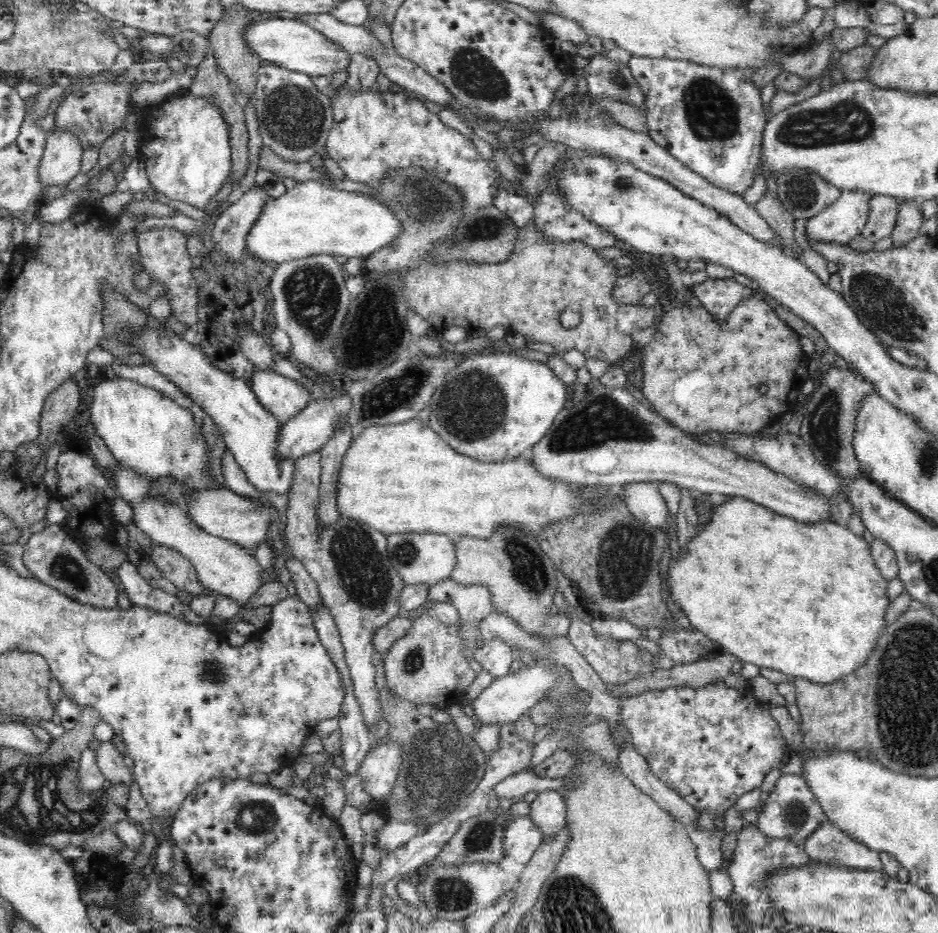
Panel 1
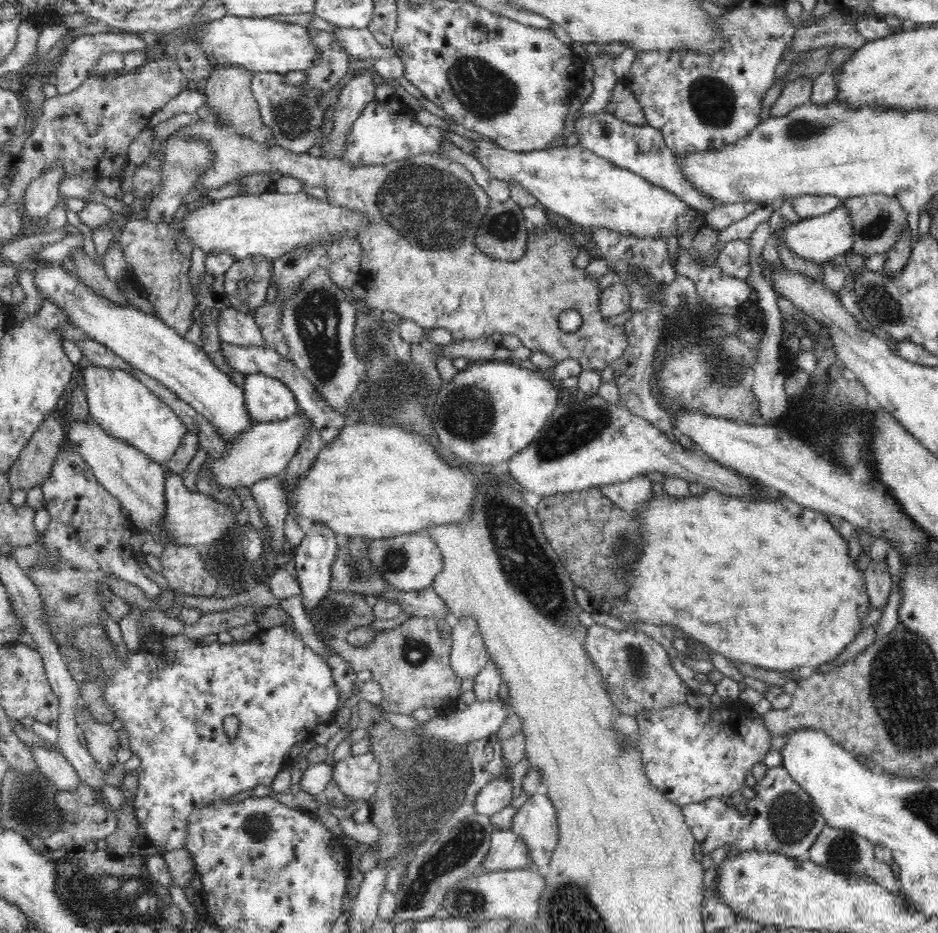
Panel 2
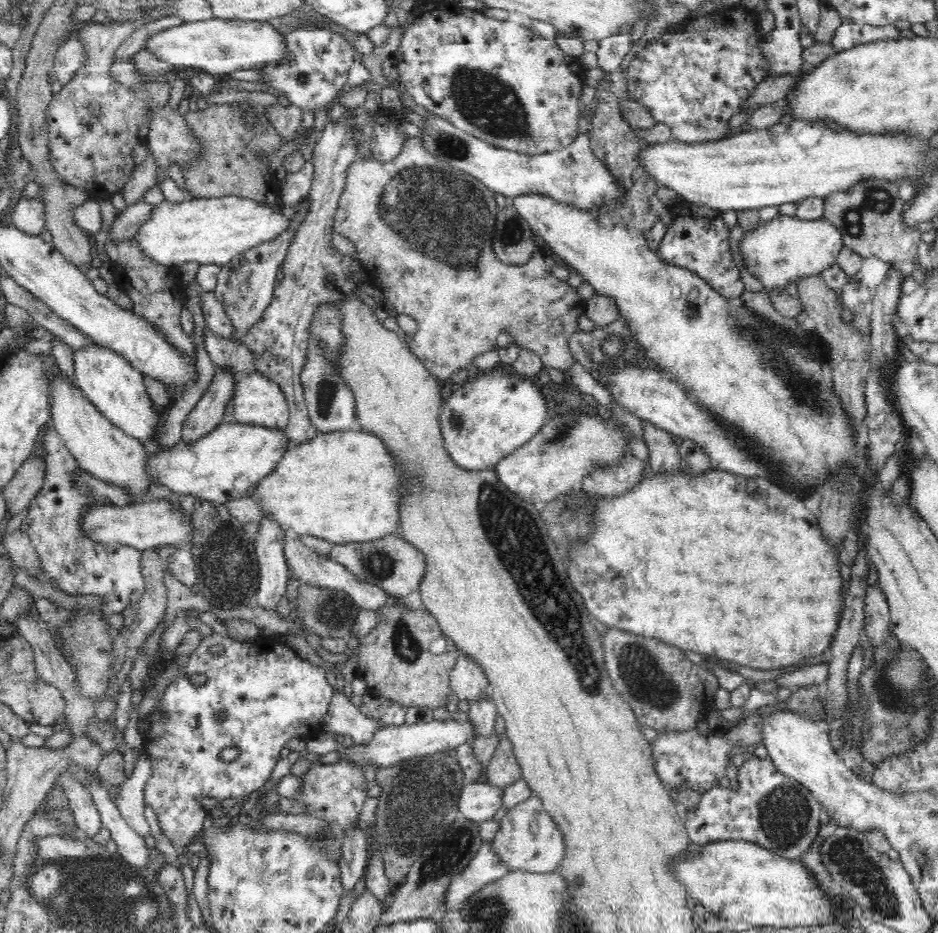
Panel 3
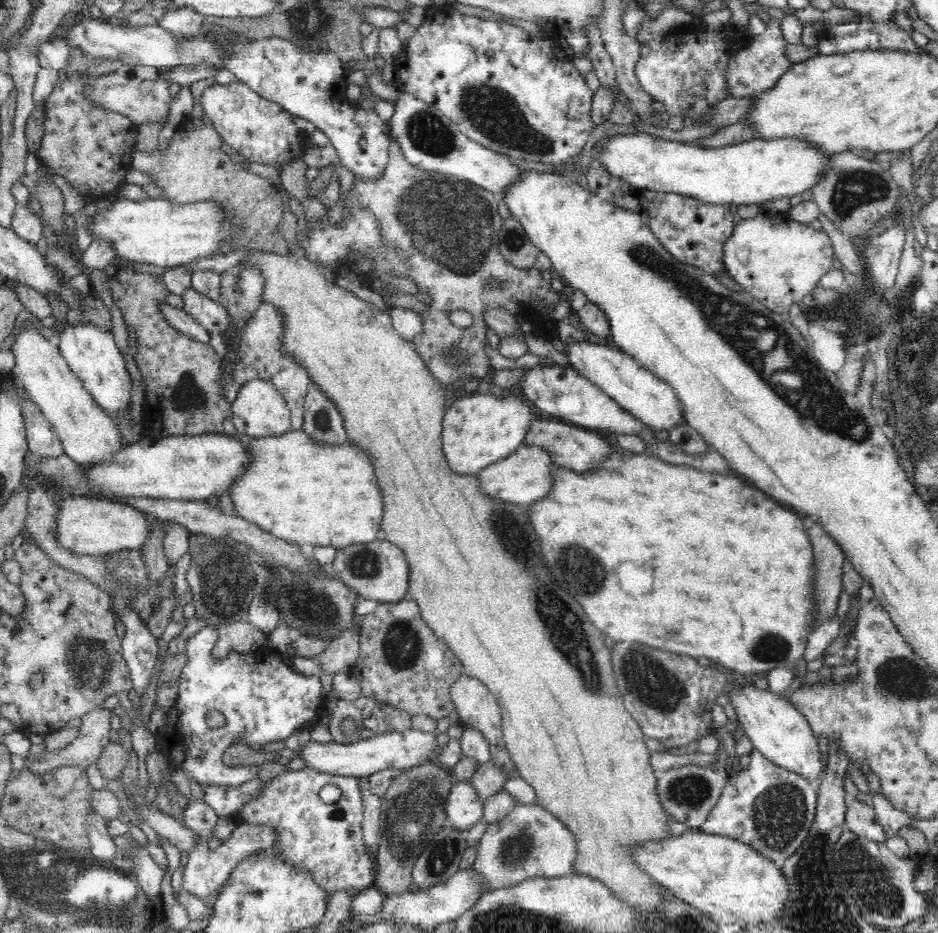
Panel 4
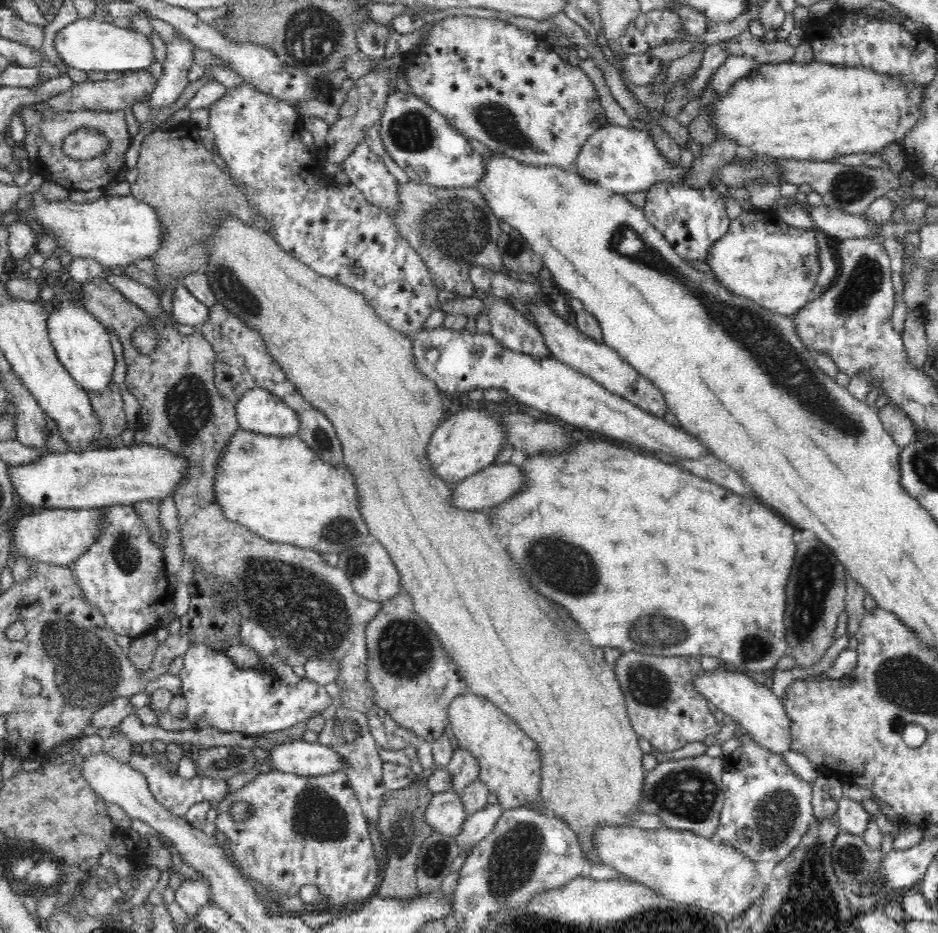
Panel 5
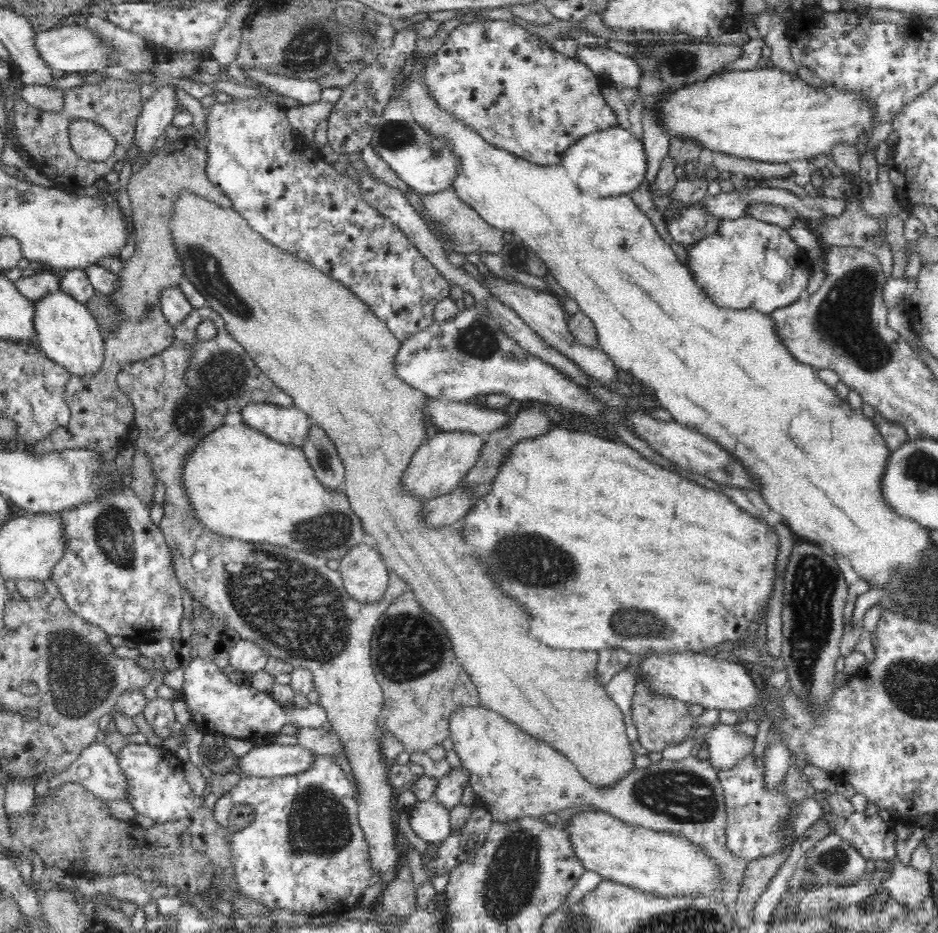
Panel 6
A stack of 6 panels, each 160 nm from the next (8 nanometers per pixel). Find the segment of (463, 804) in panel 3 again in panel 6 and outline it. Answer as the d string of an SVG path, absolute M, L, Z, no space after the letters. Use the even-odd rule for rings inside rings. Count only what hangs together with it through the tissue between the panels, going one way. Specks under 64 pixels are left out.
M435 800L417 802L409 812L409 825L420 839L441 843L450 836L449 811Z

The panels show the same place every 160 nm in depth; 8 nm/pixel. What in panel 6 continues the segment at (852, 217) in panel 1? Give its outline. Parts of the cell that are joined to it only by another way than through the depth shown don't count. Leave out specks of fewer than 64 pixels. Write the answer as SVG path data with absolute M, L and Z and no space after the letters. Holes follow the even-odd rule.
M748 215L734 220L720 221L717 228L702 240L685 247L688 254L687 268L708 300L727 309L754 309L764 314L788 306L805 296L811 270L807 253L790 238L788 231L777 224L768 224Z

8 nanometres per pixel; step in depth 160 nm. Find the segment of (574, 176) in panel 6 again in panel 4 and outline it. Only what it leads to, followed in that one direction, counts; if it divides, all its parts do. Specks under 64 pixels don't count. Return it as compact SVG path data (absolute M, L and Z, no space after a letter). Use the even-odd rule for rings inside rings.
M647 133L615 134L598 142L593 148L593 155L600 161L606 173L622 179L636 189L652 190L657 193L676 193L688 195L704 202L718 205L757 204L762 207L764 202L776 198L790 198L794 194L808 196L809 189L826 170L826 158L822 151L798 139L750 139L749 141L709 149L694 143L666 141Z

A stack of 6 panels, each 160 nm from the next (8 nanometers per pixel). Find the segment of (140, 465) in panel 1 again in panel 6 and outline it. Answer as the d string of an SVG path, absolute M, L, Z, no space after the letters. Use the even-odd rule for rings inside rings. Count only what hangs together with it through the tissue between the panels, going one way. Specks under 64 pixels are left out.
M61 291L33 302L36 342L50 360L72 374L94 374L102 366L104 341L101 328L86 305Z

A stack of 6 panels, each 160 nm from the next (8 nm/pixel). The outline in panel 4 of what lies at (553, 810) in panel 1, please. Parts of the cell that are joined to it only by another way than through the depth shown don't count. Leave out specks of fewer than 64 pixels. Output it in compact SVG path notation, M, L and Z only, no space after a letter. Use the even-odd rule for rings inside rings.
M537 804L524 805L524 806L515 806L515 808L503 819L497 821L496 823L489 824L476 848L476 857L473 862L472 870L483 880L481 883L480 889L480 898L482 895L489 893L493 890L498 890L502 888L514 888L514 886L520 886L522 882L526 882L526 880L530 880L530 878L562 878L567 875L572 875L575 873L574 869L574 861L577 857L577 842L574 833L571 830L566 828L566 825L558 820L558 818L554 817L554 814L551 814L549 811L546 811L543 807L540 807Z

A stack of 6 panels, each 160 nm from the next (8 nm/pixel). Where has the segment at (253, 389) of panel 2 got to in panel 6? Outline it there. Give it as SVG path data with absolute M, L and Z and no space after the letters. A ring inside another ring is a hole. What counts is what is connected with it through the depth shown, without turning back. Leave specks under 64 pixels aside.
M272 404L248 405L242 422L259 430L283 445L302 449L311 424L308 415L294 406L276 407Z

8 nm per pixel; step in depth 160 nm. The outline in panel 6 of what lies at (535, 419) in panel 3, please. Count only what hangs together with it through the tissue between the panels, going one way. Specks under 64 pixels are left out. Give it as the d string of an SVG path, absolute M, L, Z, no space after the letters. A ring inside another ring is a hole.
M439 431L431 433L426 441L415 450L410 464L402 472L402 478L400 478L402 493L408 493L408 495L426 502L454 491L462 480L462 476L466 476L470 468L478 462L484 442L485 437L477 435L475 432Z

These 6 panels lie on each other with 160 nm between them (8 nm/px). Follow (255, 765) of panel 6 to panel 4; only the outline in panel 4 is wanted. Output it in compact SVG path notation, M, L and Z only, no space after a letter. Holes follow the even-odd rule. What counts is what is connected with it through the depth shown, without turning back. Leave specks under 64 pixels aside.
M418 730L412 732L394 732L394 734L376 735L370 740L360 740L356 744L337 744L333 741L328 744L320 744L313 740L309 741L304 748L298 751L298 759L304 761L305 768L316 770L323 774L334 774L348 777L370 777L376 772L389 768L410 769L424 765L433 759L437 736L426 734Z

